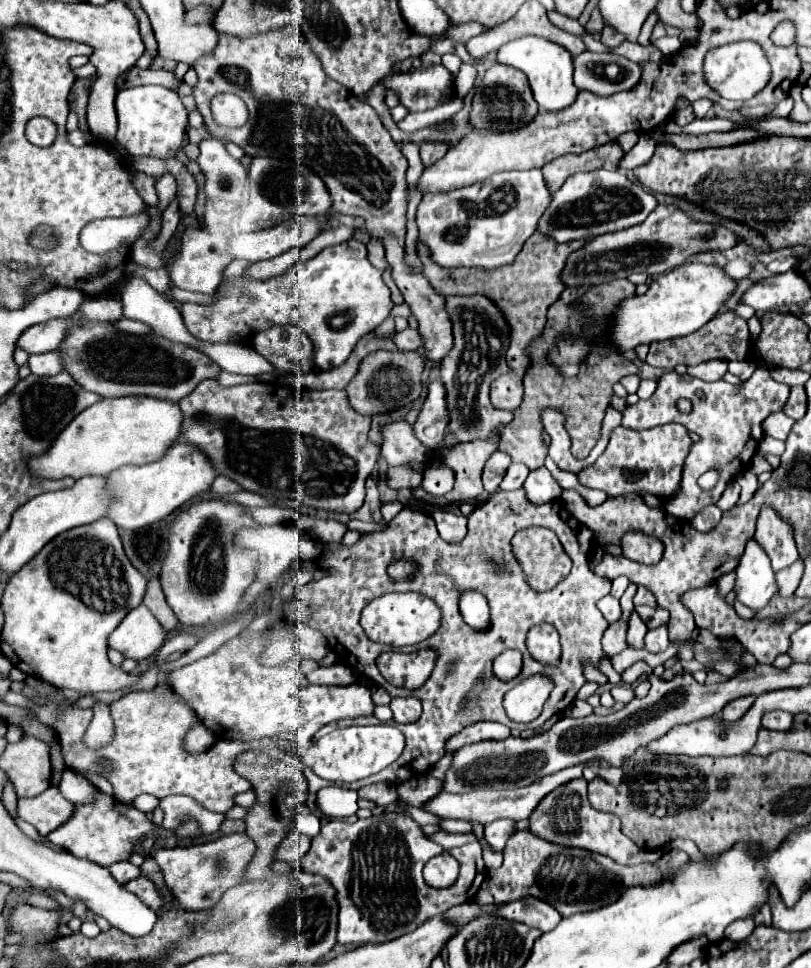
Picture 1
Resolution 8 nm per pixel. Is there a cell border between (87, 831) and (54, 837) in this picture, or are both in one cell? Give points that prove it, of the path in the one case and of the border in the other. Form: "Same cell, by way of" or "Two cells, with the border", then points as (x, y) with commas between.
Same cell, by way of (70, 834)

